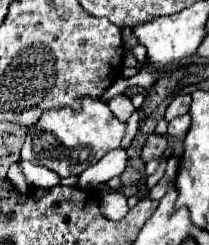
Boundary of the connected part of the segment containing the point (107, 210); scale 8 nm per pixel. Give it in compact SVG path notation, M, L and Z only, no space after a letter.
M110 192L100 202L100 212L110 220L122 220L122 216L128 212L126 196L120 192Z

